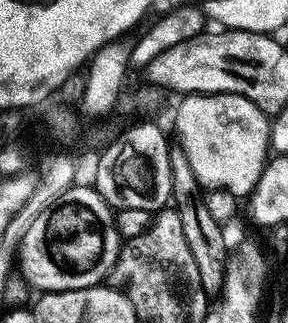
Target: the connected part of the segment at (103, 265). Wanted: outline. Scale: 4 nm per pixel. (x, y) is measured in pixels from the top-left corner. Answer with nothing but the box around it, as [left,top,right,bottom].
[18,184,122,293]

